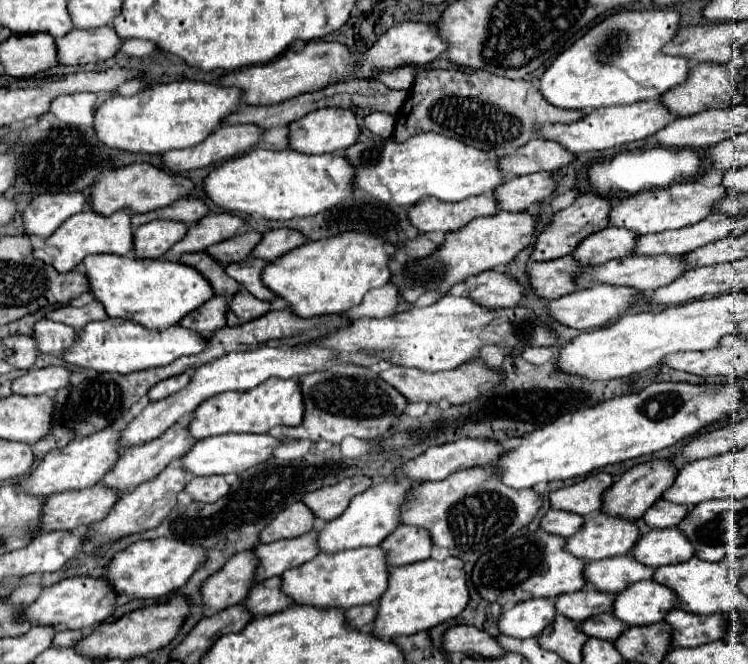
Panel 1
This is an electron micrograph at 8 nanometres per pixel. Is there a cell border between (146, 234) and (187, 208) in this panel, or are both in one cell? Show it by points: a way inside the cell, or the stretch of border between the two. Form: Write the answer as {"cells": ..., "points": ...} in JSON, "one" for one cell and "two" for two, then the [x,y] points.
{"cells":"two","points":[[135,229],[139,228],[141,225],[156,220],[180,221],[186,224],[186,226],[188,226]]}

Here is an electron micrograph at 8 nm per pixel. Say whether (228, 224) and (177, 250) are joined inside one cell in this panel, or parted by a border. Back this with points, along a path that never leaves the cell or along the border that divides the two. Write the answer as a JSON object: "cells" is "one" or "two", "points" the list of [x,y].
{"cells":"one","points":[[202,230]]}

